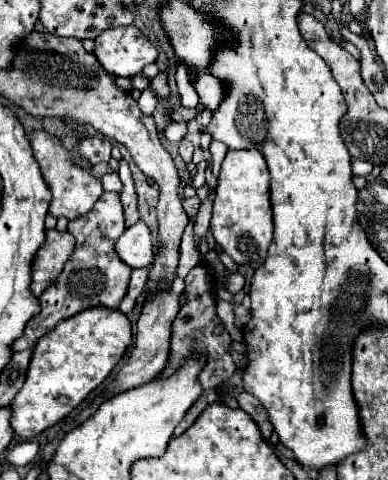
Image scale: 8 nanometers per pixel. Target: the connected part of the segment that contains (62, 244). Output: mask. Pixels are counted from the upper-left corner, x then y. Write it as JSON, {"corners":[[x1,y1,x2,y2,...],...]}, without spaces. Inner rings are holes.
{"corners":[[47,230,47,238,33,262,31,292,35,296,41,296,43,290,47,290,51,282,61,274,73,250,75,250,75,238,67,230,65,232]]}

